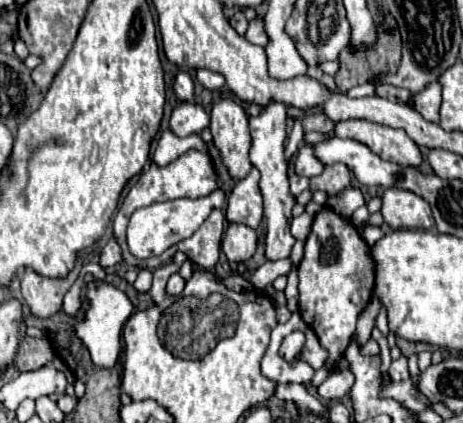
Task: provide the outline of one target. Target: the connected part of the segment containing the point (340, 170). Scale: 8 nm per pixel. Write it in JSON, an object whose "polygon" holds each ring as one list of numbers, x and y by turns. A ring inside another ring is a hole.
{"polygon":[[336,162,336,164,328,164,324,166,324,172,310,178,310,190,324,190,328,192,328,196,338,194,342,188,346,188,350,184,350,170,346,164]]}

